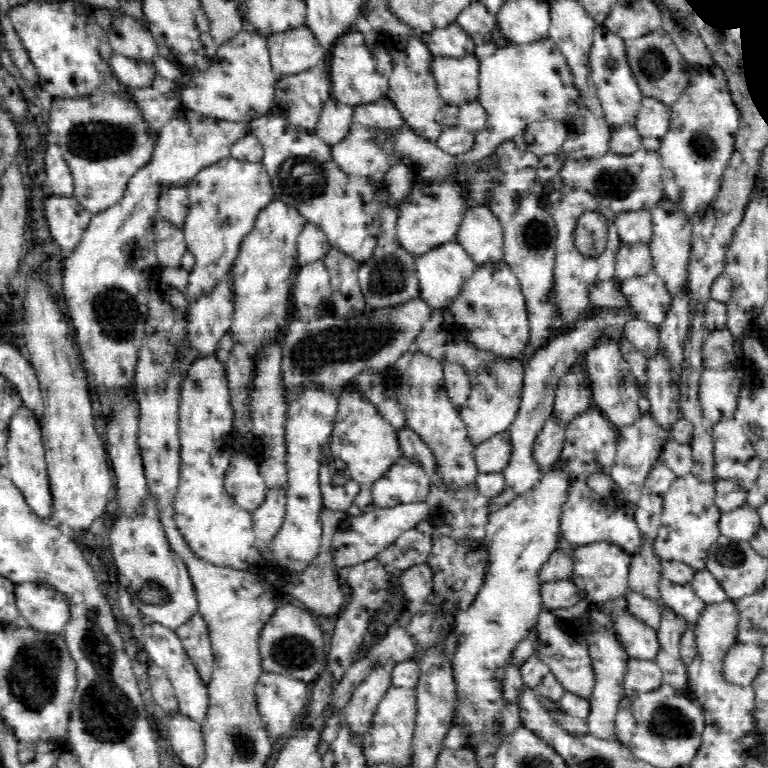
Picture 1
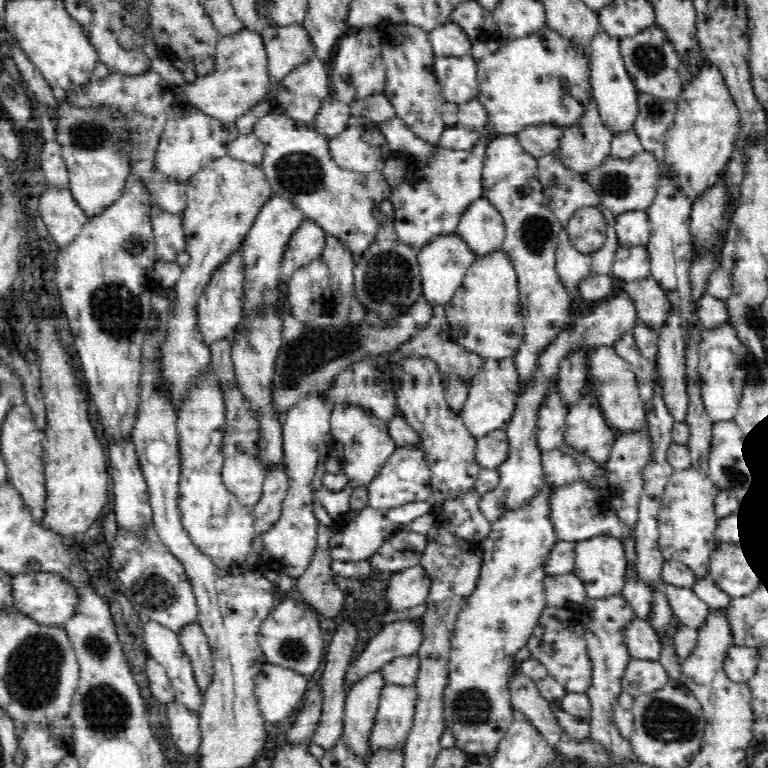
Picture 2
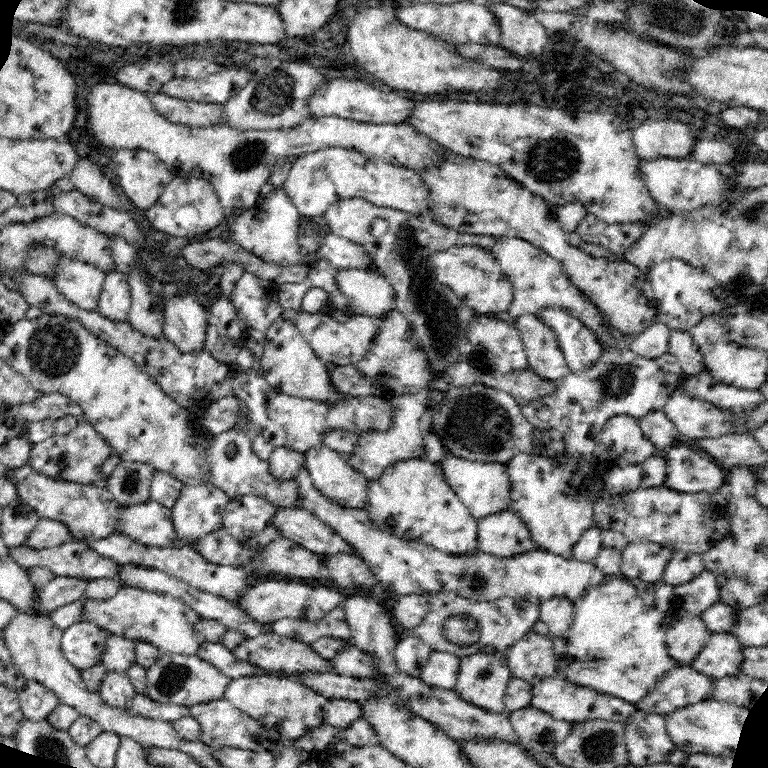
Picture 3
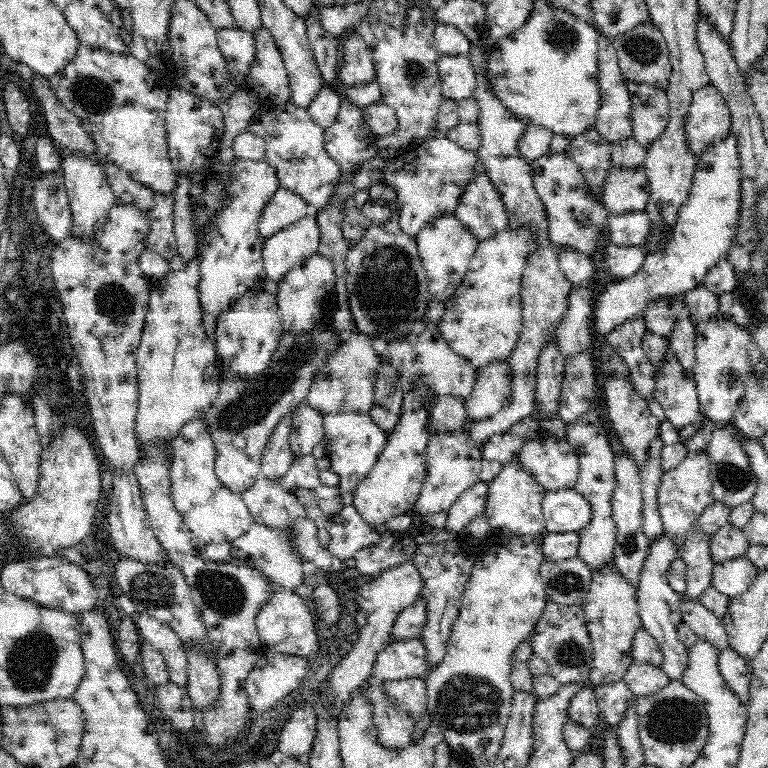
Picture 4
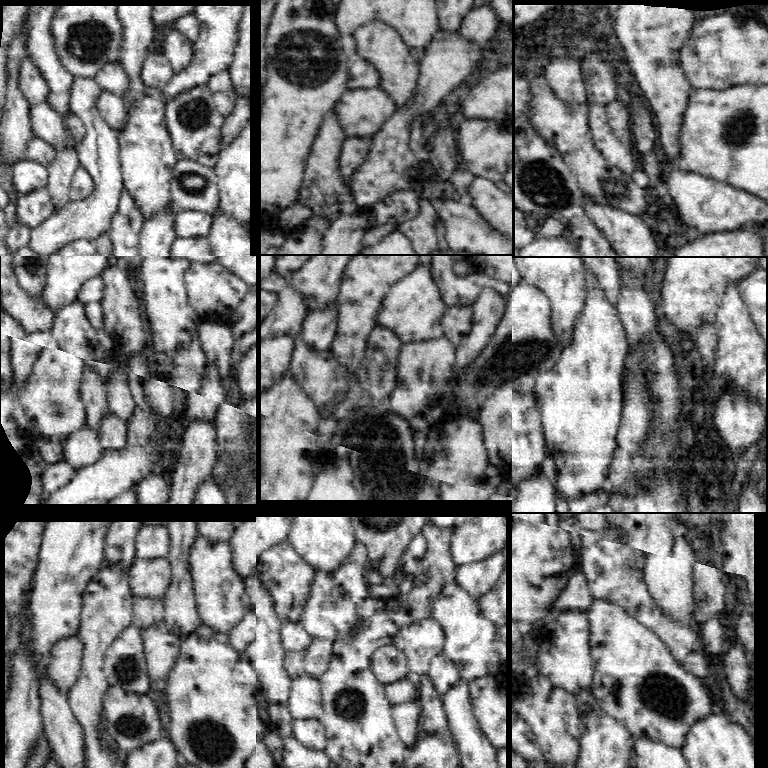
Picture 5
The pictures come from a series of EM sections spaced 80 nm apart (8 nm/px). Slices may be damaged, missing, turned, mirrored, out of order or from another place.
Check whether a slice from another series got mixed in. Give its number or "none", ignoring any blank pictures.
none

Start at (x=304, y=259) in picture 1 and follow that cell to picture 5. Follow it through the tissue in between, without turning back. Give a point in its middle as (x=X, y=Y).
(x=486, y=534)

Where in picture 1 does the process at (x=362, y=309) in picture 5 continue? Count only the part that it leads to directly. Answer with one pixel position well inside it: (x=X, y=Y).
(x=408, y=482)

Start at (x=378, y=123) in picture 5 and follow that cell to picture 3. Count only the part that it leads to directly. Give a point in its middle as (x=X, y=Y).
(x=113, y=302)

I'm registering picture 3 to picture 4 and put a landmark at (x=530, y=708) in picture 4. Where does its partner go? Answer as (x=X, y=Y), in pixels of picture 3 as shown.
(x=29, y=405)

